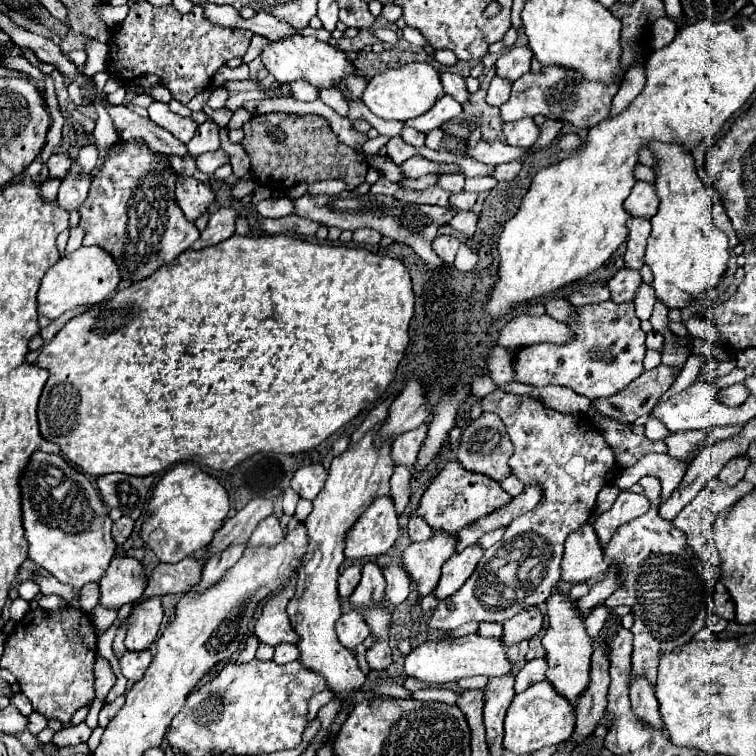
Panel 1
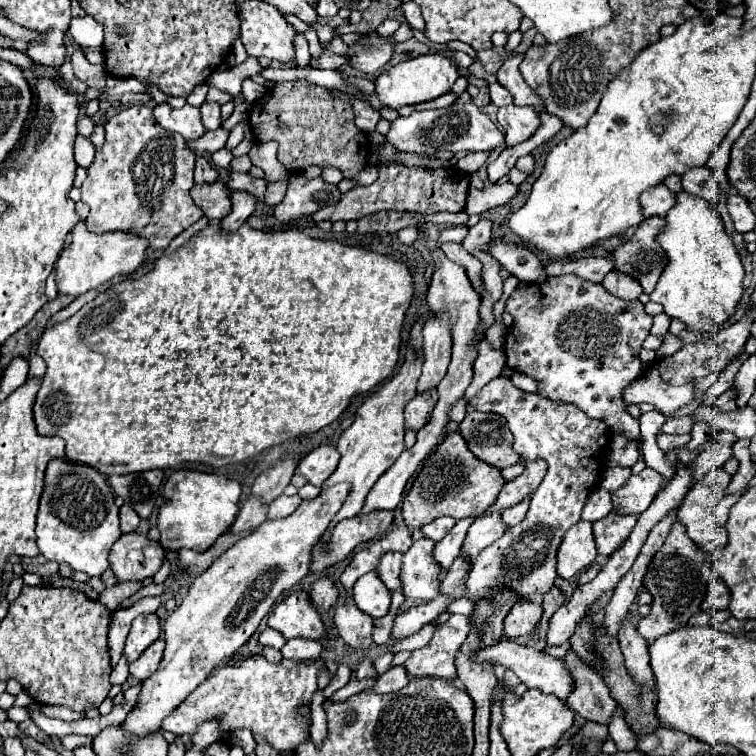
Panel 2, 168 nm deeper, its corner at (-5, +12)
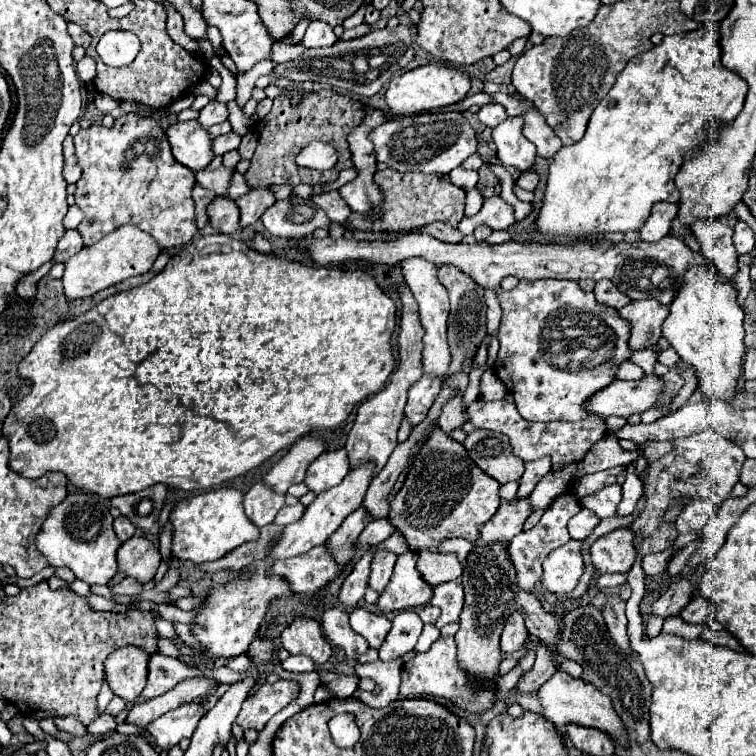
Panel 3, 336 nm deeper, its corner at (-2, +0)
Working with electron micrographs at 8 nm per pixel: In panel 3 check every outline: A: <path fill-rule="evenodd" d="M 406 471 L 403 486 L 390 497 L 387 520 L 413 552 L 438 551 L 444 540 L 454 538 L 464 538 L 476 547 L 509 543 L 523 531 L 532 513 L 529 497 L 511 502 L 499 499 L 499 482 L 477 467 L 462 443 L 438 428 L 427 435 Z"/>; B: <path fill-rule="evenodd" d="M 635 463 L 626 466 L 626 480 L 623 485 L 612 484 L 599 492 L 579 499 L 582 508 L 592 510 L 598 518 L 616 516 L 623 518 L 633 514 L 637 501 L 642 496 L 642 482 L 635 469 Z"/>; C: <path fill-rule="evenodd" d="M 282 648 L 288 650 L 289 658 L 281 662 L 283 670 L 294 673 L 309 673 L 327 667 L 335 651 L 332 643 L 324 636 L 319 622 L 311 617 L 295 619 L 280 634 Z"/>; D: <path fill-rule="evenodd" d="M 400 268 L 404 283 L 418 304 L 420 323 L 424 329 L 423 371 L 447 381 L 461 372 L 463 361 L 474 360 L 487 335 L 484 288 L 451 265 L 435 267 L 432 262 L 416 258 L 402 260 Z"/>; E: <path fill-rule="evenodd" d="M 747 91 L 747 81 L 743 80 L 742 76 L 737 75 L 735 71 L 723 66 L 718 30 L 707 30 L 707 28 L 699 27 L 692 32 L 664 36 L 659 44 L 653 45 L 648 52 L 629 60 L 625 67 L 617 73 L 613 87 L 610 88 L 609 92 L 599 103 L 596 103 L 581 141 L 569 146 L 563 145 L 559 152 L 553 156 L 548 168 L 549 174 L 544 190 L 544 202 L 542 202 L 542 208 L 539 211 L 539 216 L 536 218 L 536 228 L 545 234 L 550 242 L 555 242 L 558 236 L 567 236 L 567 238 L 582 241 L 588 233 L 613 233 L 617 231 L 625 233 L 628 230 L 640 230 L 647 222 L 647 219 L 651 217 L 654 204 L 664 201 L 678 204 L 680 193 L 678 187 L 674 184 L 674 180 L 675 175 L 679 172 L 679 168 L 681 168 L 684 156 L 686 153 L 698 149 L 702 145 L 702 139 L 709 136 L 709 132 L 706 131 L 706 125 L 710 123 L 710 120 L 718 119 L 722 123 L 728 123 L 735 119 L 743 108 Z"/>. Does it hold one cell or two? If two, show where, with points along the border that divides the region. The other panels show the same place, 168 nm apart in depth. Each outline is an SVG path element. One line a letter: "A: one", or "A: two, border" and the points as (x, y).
A: two, border (502, 501), (483, 524), (474, 543)
B: two, border (622, 485), (621, 499), (617, 504), (616, 515)
C: two, border (291, 655), (307, 655), (317, 668)
D: two, border (438, 267), (436, 277), (446, 290), (449, 304), (446, 343), (450, 360), (442, 377)
E: one

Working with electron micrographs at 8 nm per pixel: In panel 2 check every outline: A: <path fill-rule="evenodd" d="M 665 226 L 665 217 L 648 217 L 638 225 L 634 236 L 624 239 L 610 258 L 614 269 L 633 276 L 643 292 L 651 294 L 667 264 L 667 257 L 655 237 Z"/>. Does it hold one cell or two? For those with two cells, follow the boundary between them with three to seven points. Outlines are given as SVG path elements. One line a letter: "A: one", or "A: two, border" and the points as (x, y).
A: one

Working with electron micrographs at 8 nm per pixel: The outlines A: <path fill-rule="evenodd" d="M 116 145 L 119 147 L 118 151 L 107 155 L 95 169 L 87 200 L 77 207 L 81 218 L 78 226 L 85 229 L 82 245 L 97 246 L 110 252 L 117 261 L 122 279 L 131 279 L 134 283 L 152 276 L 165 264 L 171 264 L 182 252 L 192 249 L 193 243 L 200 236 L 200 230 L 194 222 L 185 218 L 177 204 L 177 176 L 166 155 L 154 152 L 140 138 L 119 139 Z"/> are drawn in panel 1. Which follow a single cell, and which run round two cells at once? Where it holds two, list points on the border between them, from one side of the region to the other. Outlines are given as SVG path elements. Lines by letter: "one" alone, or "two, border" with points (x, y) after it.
A: one

